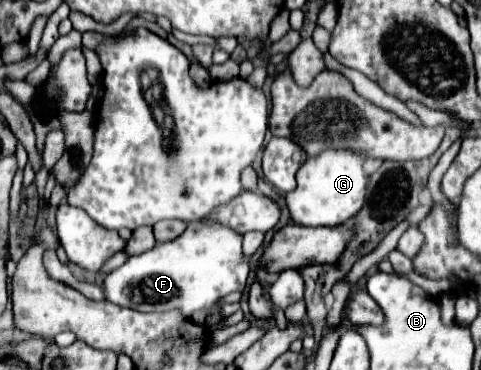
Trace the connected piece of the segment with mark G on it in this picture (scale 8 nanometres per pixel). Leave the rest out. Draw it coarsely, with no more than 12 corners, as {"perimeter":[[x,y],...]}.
{"perimeter":[[326,149],[296,173],[290,217],[336,227],[366,199],[366,157]]}

